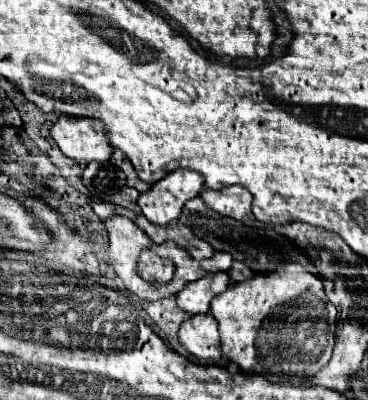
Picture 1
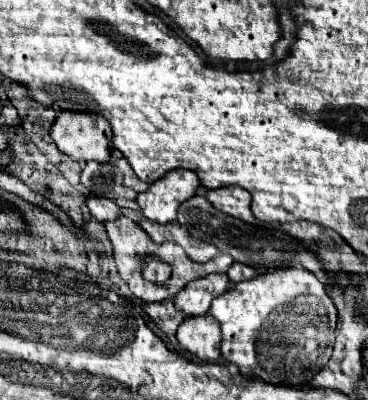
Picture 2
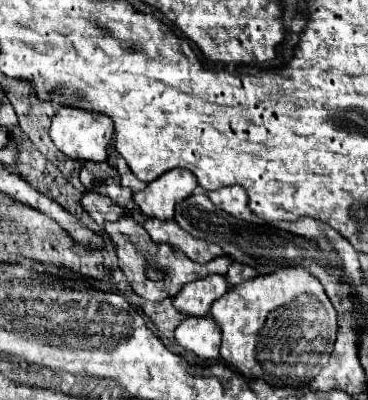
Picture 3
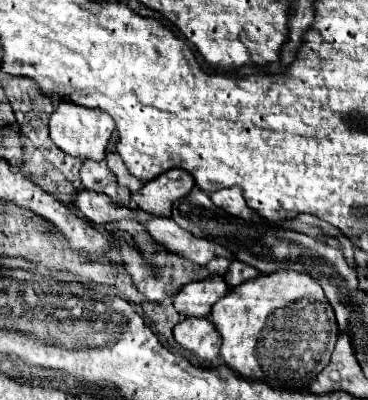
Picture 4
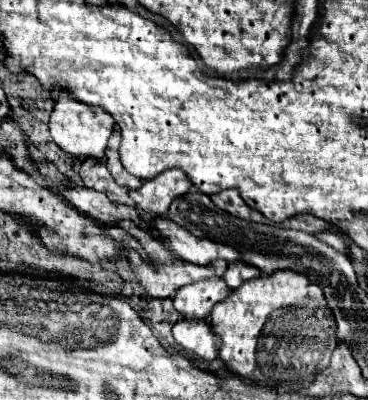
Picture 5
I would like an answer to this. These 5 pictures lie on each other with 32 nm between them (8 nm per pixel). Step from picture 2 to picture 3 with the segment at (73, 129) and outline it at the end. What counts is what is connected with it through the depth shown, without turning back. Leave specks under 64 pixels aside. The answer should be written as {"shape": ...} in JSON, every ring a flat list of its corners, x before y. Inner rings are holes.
{"shape":[[62,106,56,112,56,116,52,118,52,126,50,126,50,136,52,136,54,144,58,146,58,150,74,160,104,162,108,158,106,148,112,140,112,134,114,134,114,126,106,114,88,112,88,110,80,110,80,108,68,108,68,106]]}

